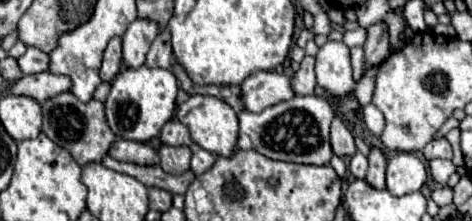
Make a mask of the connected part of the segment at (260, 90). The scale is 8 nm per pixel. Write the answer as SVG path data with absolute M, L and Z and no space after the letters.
M283 72L251 74L251 78L241 84L241 90L249 112L261 112L269 106L295 98L293 80Z

